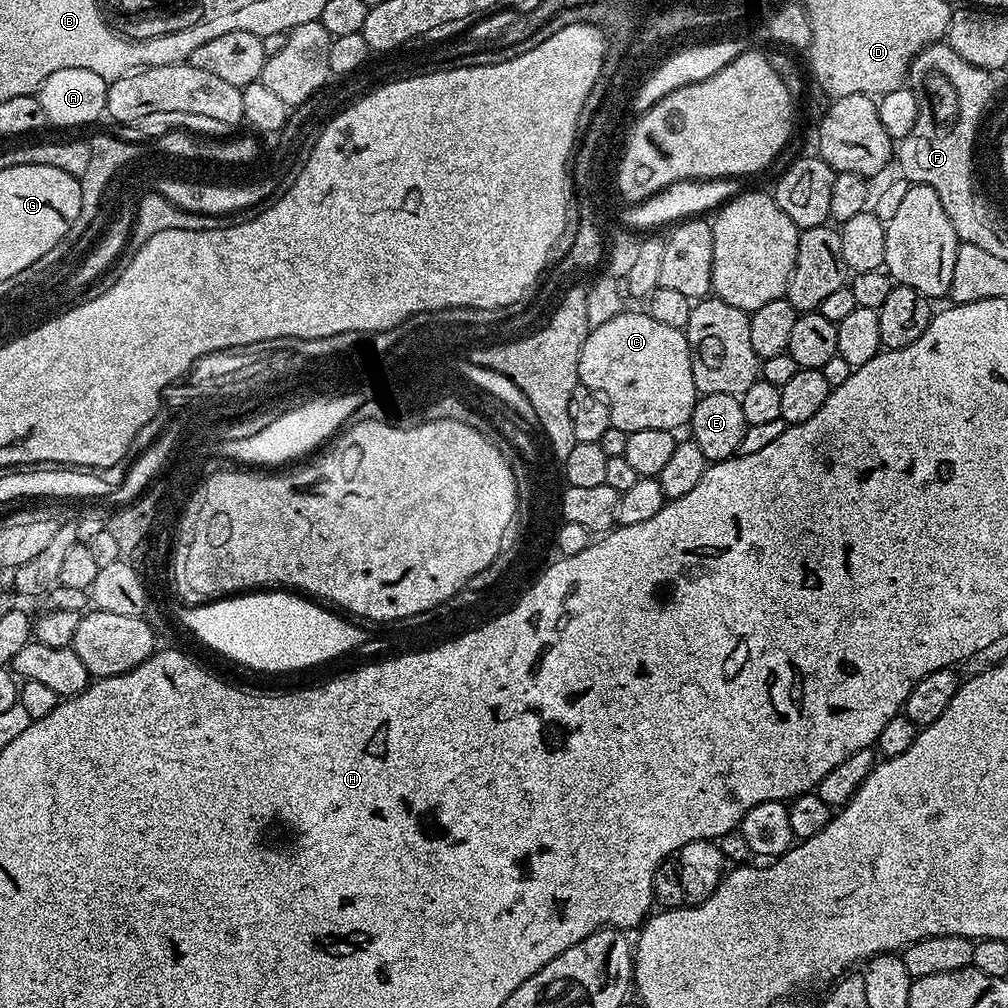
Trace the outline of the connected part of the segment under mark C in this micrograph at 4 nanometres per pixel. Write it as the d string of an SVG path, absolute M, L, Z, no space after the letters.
M640 310L640 312L622 311L614 318L610 318L608 322L602 322L602 326L592 328L589 331L588 337L584 339L584 345L580 351L578 374L580 375L579 383L583 387L603 396L608 401L612 427L626 433L633 432L634 430L666 430L667 432L672 432L677 430L676 428L682 427L683 424L685 427L691 421L692 411L698 399L698 393L694 386L694 374L692 373L692 351L688 345L688 338L684 335L684 330L674 326L665 326L662 322L654 322L654 318L644 310Z

